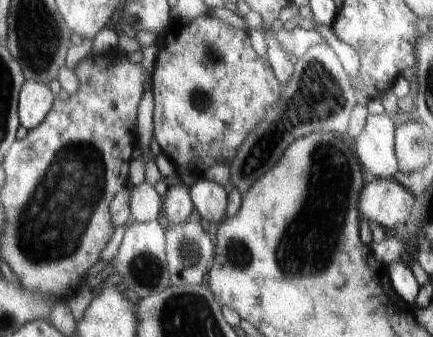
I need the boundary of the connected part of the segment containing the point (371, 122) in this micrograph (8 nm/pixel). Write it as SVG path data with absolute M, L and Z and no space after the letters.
M385 114L368 115L359 137L355 139L354 155L375 179L391 179L398 172L394 152L395 128L396 121Z

